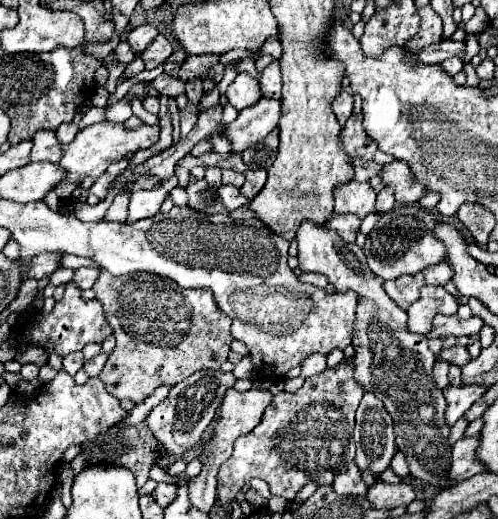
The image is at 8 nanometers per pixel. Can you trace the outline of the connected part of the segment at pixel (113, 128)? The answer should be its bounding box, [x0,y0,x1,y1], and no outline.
[56,122,160,198]

